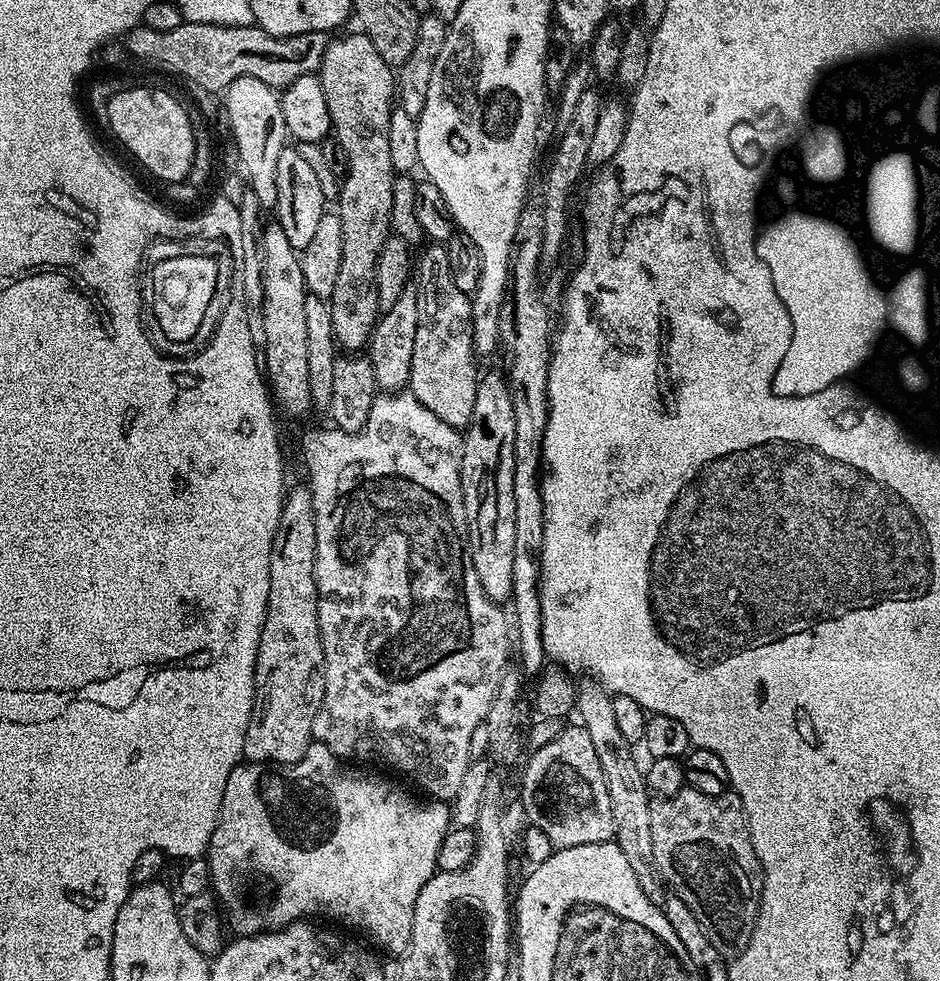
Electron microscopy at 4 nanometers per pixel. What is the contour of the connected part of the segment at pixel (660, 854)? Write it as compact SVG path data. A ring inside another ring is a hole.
M685 786L669 800L660 800L652 814L653 862L659 875L666 878L672 872L672 864L680 871L684 884L674 888L694 910L694 914L704 923L708 937L718 946L718 950L735 958L746 950L754 934L756 916L760 912L760 895L764 889L764 873L760 870L760 860L756 857L752 835L748 829L748 819L742 806L742 798L737 792L726 791L715 796L702 794Z

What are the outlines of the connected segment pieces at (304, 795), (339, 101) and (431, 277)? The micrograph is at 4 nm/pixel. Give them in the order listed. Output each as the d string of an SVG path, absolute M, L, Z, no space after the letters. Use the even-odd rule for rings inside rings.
M313 742L308 745L304 757L293 764L268 766L262 770L261 765L241 762L230 770L230 778L226 778L226 790L222 794L222 806L216 829L208 843L206 859L208 872L212 875L211 891L217 901L223 902L222 916L226 921L227 931L233 937L257 936L258 933L265 931L264 904L268 904L273 918L280 920L276 922L296 922L301 918L316 918L316 915L321 912L332 920L341 920L352 928L361 928L374 943L381 944L388 952L403 954L408 951L414 922L414 905L418 902L418 894L422 886L426 886L428 879L435 876L438 871L436 859L438 850L442 846L442 838L446 838L450 827L450 808L443 800L421 798L419 795L411 796L402 785L395 784L384 776L371 776L368 772L359 772L356 768L359 767L335 756L325 744ZM248 892L252 895L252 900L244 900Z
M363 31L331 41L322 58L318 75L326 106L330 106L335 143L346 150L348 171L339 185L338 215L342 222L342 266L330 285L332 337L345 353L356 354L369 347L369 337L382 315L378 302L376 267L380 251L388 241L394 182L398 173L390 162L390 118L397 95L393 65L387 64Z
M432 242L427 246L429 248L418 256L418 324L407 387L414 398L430 410L430 414L442 418L446 426L463 430L470 422L470 414L474 414L478 383L478 357L472 337L472 302L469 293L454 286L445 245Z

